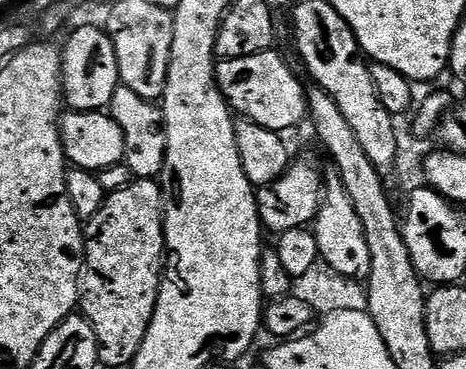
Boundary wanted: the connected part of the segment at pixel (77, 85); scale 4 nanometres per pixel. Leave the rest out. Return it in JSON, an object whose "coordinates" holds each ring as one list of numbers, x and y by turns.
{"coordinates":[[86,26,71,31,66,45,61,45,62,53,62,94,67,109,76,112,100,112,109,109,112,94,120,86,116,50,105,28,94,29]]}

